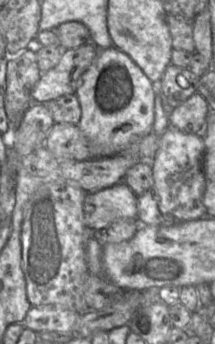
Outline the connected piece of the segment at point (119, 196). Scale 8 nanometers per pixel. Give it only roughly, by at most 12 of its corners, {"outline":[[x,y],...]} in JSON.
{"outline":[[123,182],[88,193],[84,224],[96,232],[137,220],[137,197]]}

